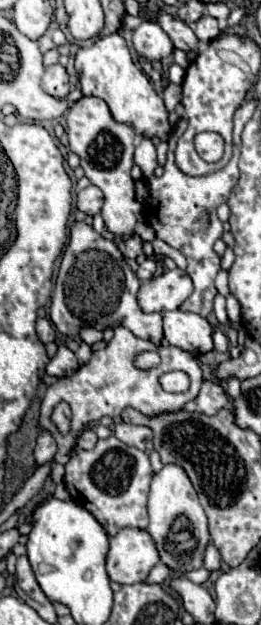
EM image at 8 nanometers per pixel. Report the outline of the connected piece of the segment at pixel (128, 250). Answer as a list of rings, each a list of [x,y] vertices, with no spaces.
[[[136,235],[136,237],[132,237],[132,239],[128,239],[124,243],[124,255],[128,259],[136,259],[138,257],[138,251],[142,251],[142,239]]]

